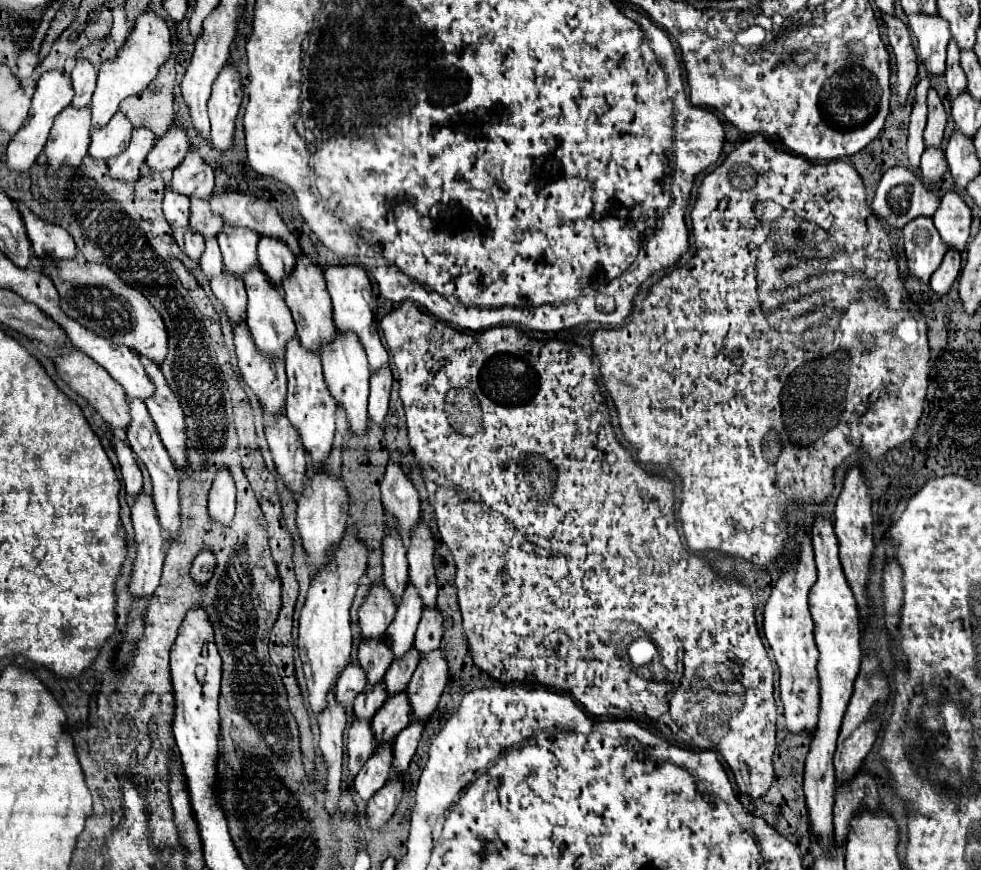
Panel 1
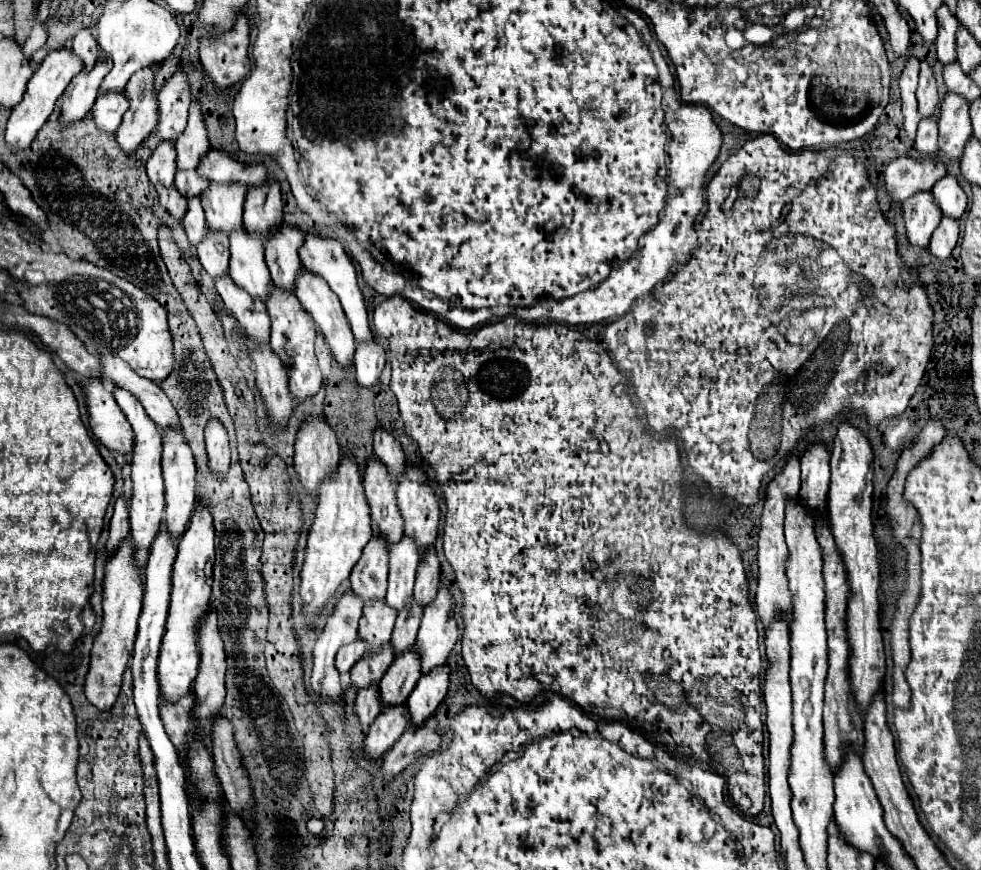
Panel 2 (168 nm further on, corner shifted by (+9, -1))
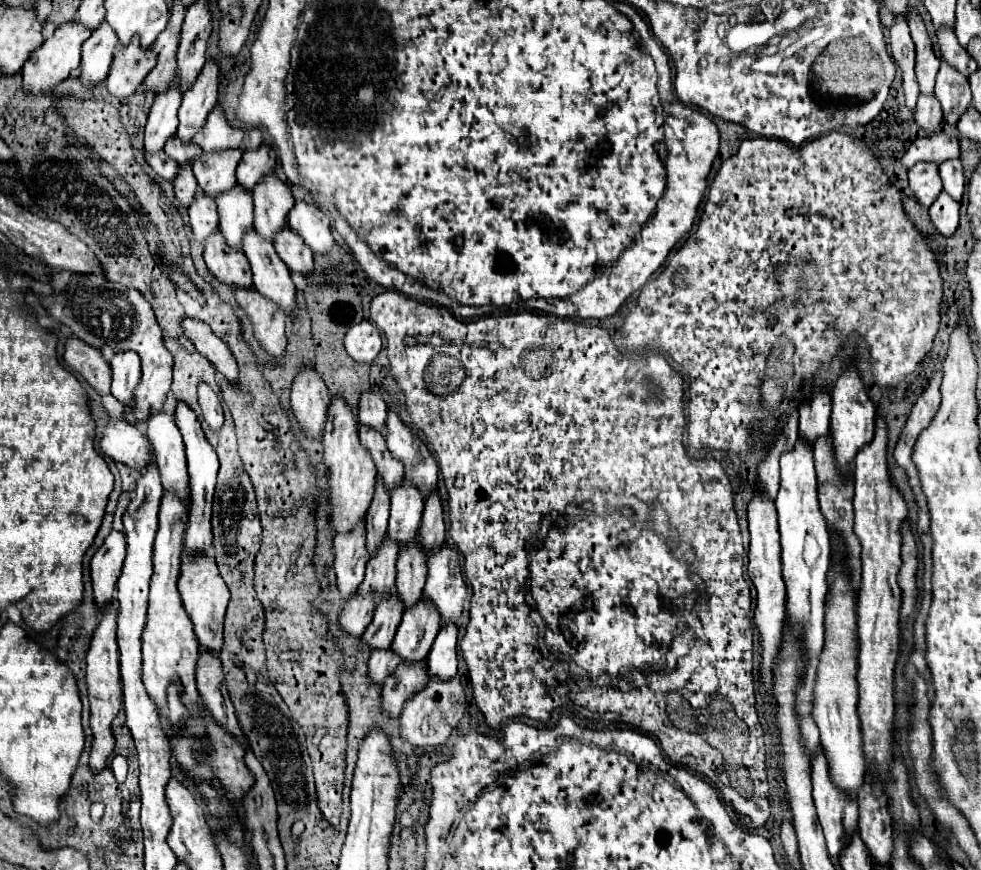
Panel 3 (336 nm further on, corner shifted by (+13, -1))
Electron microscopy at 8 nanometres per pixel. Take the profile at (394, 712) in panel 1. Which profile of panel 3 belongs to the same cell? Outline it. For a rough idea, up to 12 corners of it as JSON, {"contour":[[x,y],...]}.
{"contour":[[420,599],[392,643],[402,663],[424,661],[438,631]]}

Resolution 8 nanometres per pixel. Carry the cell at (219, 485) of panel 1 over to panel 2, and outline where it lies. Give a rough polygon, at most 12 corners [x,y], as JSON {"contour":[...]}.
{"contour":[[218,419],[206,423],[210,469],[224,475],[230,467],[228,433]]}

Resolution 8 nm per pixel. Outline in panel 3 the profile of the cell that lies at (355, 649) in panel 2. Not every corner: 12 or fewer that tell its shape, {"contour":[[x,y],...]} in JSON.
{"contour":[[358,593],[340,613],[340,629],[362,637],[372,621],[374,597]]}

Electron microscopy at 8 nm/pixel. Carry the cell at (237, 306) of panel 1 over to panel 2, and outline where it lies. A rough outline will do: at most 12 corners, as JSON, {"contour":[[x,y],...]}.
{"contour":[[206,233],[196,245],[210,277],[228,273],[228,237]]}

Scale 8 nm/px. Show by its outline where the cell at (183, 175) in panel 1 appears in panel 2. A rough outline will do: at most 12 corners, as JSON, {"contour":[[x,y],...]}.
{"contour":[[190,105],[188,125],[176,139],[178,169],[198,169],[210,149],[204,113]]}

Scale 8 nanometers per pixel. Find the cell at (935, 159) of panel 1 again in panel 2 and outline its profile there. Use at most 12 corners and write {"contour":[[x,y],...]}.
{"contour":[[938,117],[918,125],[914,149],[922,155],[938,151]]}

